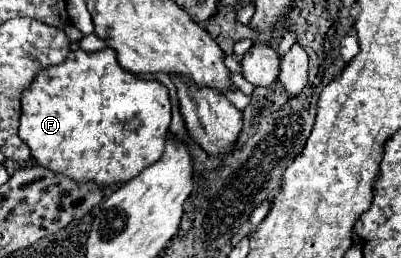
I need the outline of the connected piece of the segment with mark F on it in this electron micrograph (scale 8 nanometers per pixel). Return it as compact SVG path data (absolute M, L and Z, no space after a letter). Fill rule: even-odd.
M104 48L86 54L70 52L58 66L42 70L30 88L22 94L20 138L30 146L34 160L76 182L96 182L102 186L120 186L154 164L164 152L164 138L172 120L172 102L168 88L156 80L142 80L120 68L116 52Z

